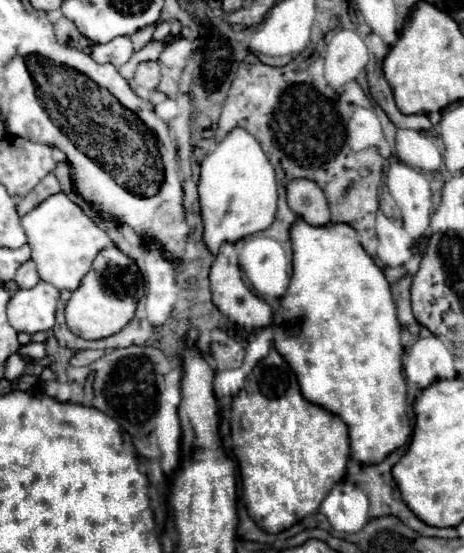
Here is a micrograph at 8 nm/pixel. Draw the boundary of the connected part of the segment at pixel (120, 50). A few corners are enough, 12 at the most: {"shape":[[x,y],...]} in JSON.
{"shape":[[129,38],[95,44],[93,60],[99,64],[125,64],[133,54]]}

